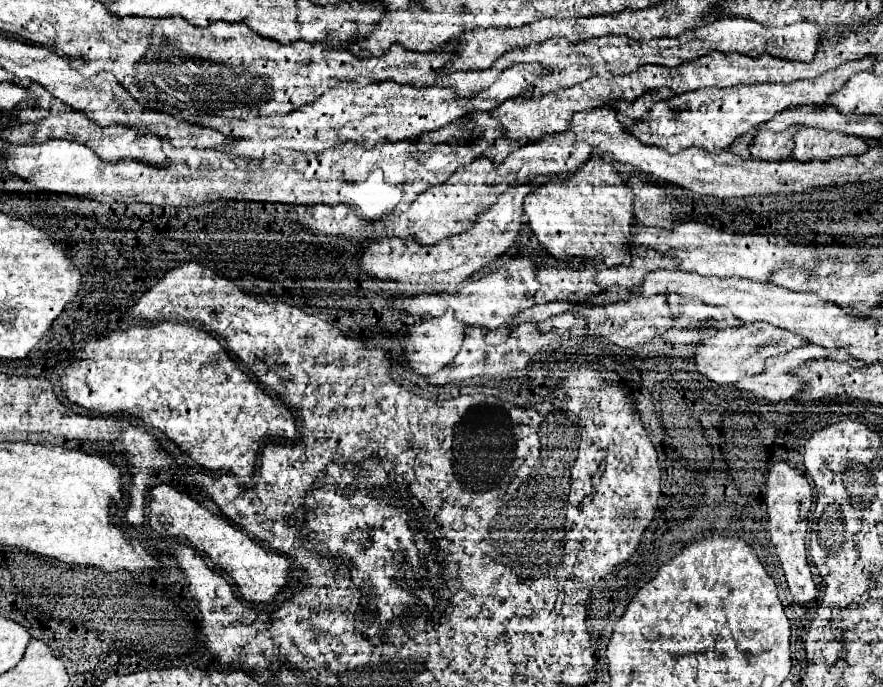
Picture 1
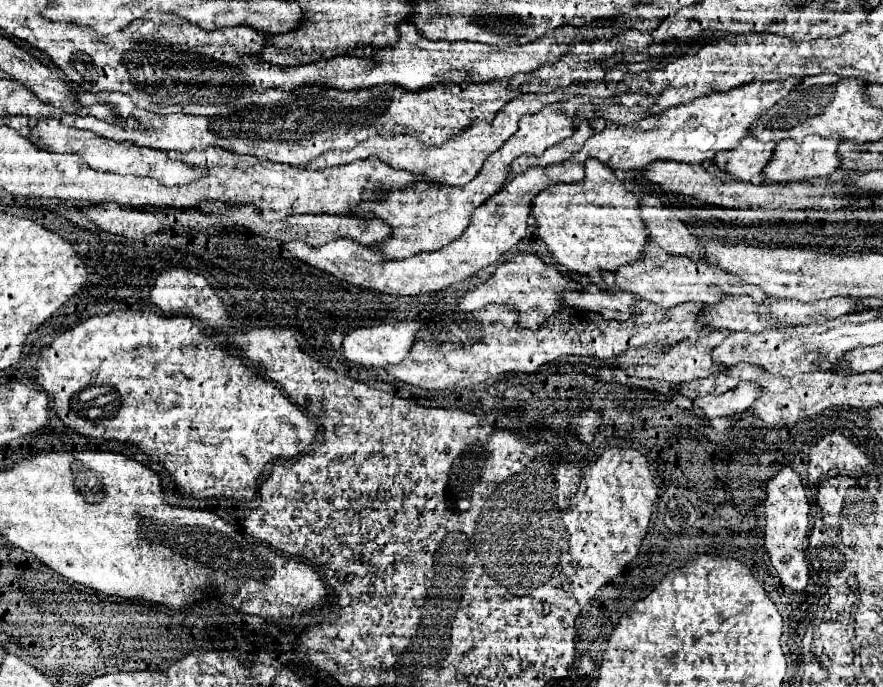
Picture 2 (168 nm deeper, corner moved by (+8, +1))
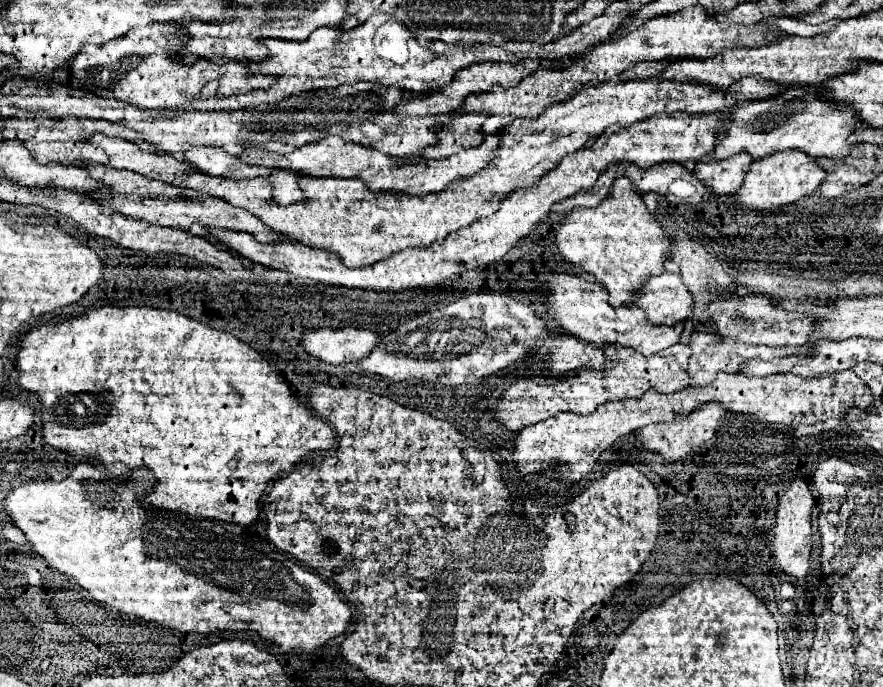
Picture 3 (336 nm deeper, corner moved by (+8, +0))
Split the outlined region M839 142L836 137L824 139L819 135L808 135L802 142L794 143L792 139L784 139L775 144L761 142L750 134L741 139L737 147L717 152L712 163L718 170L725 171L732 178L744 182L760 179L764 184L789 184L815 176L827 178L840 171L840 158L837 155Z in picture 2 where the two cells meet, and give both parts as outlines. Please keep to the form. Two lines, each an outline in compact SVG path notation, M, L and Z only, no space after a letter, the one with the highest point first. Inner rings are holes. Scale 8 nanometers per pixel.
M750 134L741 139L737 147L717 152L712 163L715 168L725 171L732 178L752 182L759 179L775 145L774 142L761 142Z
M819 135L805 136L802 142L797 143L792 139L784 139L776 143L769 162L762 168L759 179L764 184L789 184L815 176L827 178L840 171L840 158L837 155L839 142L836 137L824 139Z

